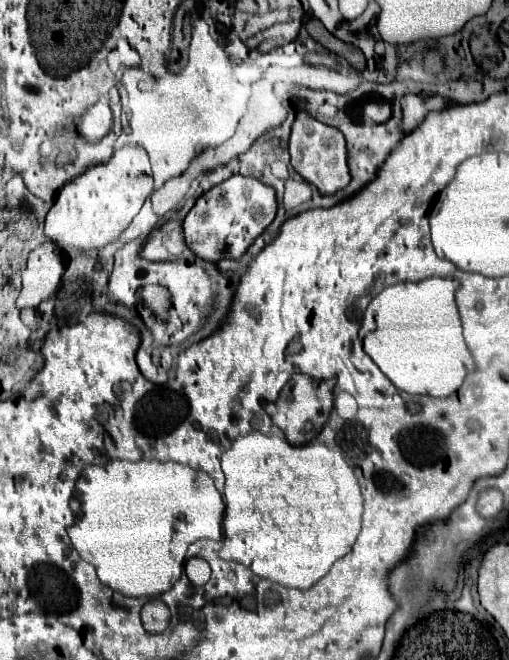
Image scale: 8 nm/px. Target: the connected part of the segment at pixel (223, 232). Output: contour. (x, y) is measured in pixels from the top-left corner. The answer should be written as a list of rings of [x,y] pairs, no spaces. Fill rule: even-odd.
[[[232,176],[222,184],[210,188],[198,198],[196,206],[184,220],[186,244],[204,260],[218,262],[222,258],[238,260],[252,246],[252,242],[272,224],[278,212],[276,190],[256,178]]]

